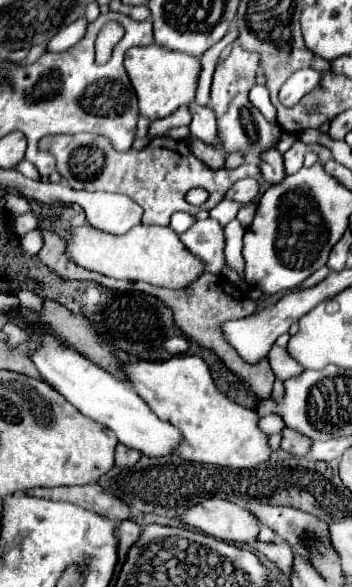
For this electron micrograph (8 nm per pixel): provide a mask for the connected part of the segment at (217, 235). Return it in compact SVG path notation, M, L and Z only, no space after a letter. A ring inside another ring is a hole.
M196 221L192 229L180 235L184 247L202 261L204 271L218 275L224 265L224 231L218 221Z

